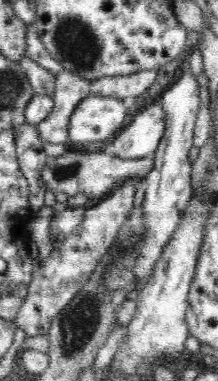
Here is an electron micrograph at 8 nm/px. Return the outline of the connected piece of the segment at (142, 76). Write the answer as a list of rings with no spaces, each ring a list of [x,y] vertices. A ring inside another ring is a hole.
[[[158,69],[142,70],[125,76],[106,76],[94,80],[91,83],[93,94],[100,96],[114,96],[118,99],[126,97],[139,97],[143,93],[147,95],[147,90],[153,85],[158,77]]]

